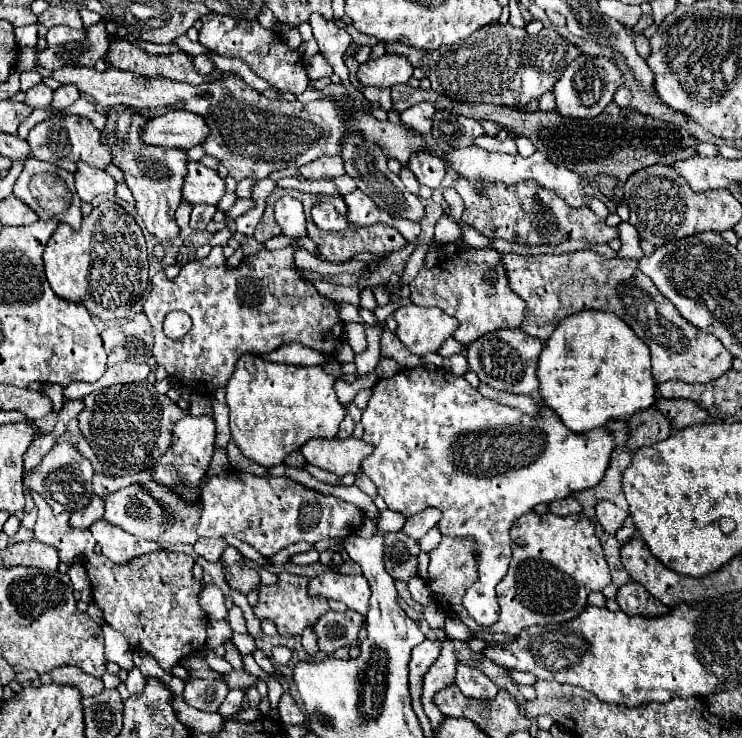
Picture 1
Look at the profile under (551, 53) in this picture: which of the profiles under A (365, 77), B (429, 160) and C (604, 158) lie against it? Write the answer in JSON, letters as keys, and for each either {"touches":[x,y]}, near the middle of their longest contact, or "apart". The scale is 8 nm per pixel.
{"A":{"touches":[404,57]},"B":"apart","C":{"touches":[468,102]}}

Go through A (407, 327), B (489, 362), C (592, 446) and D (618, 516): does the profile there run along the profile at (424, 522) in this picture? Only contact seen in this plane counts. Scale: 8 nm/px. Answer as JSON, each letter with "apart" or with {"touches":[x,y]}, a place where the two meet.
{"A":"apart","B":"apart","C":{"touches":[425,509]},"D":"apart"}

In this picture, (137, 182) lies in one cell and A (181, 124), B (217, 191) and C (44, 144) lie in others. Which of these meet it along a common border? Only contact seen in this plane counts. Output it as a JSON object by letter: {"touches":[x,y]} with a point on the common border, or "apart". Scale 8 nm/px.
{"A":{"touches":[156,145]},"B":{"touches":[182,182]},"C":{"touches":[106,147]}}

